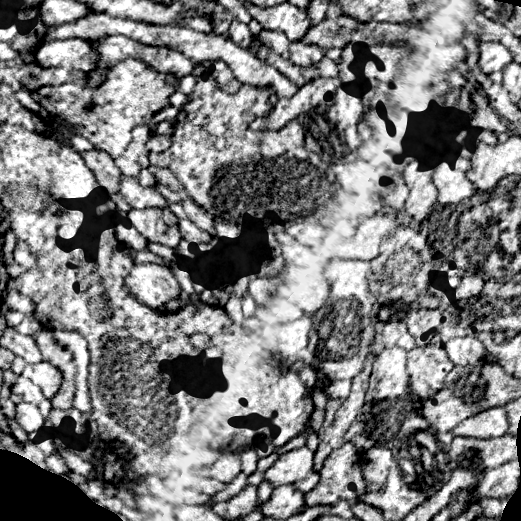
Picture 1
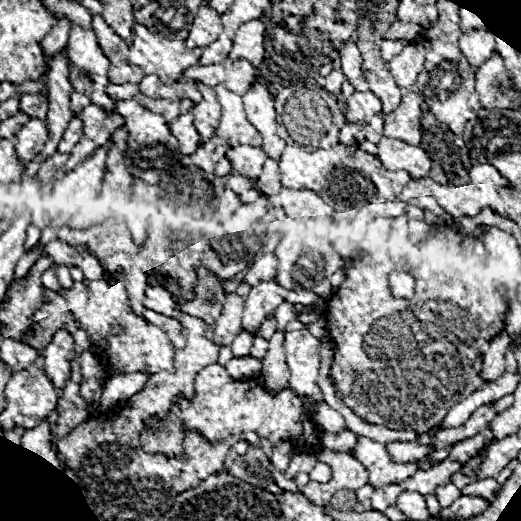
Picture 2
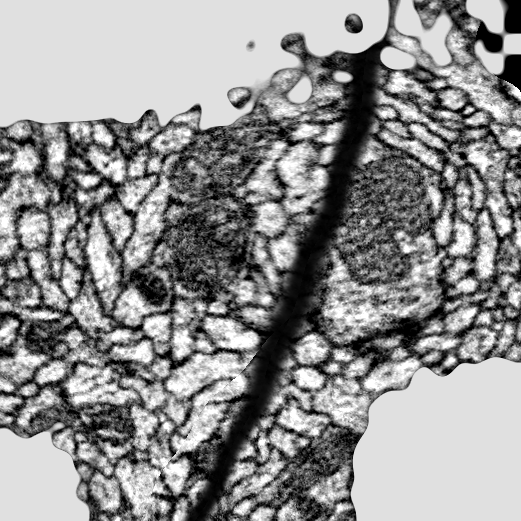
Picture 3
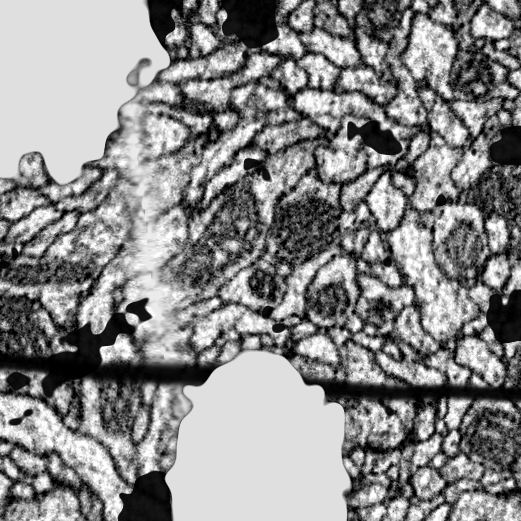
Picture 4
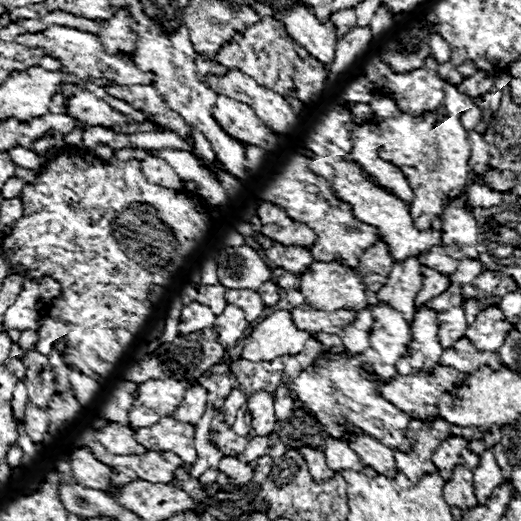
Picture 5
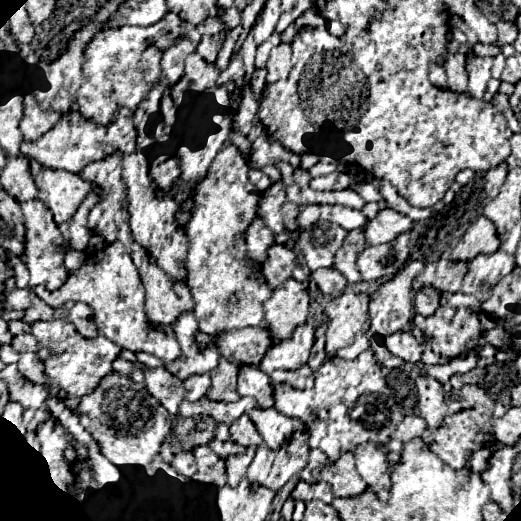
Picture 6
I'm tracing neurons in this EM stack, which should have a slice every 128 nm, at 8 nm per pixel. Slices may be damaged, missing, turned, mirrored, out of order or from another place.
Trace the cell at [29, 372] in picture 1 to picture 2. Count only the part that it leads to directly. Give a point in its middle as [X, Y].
[383, 470]

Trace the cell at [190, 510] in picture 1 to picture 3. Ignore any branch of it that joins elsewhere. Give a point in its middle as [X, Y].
[515, 293]

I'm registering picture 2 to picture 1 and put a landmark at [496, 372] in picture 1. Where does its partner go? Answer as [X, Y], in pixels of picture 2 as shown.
[433, 46]

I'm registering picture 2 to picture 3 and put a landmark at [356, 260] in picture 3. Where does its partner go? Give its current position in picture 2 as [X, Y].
[422, 311]

